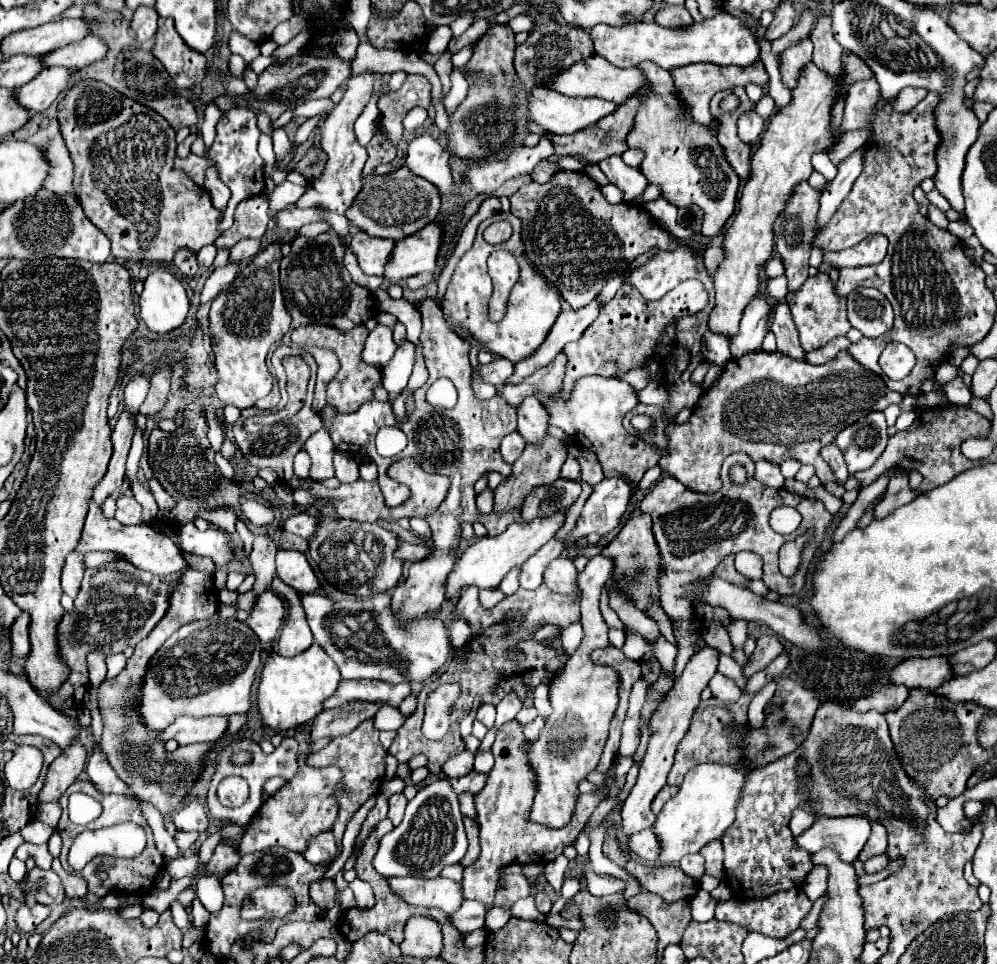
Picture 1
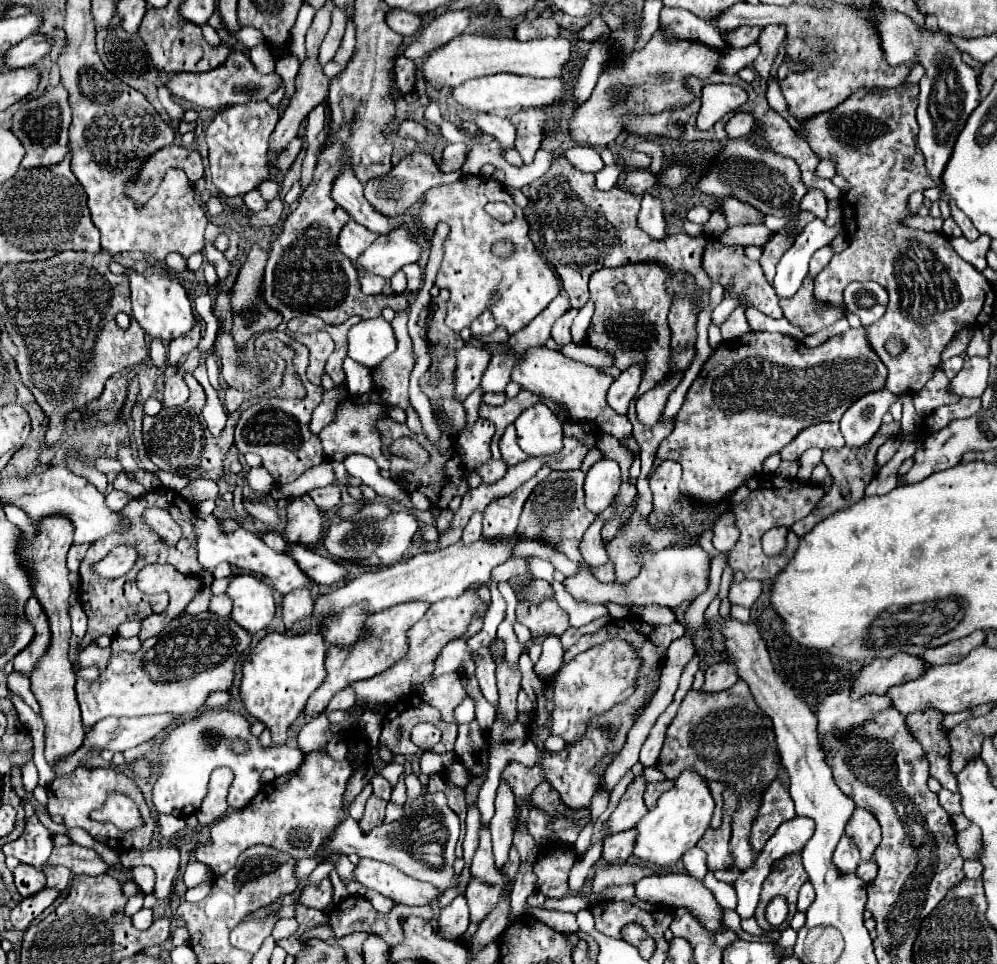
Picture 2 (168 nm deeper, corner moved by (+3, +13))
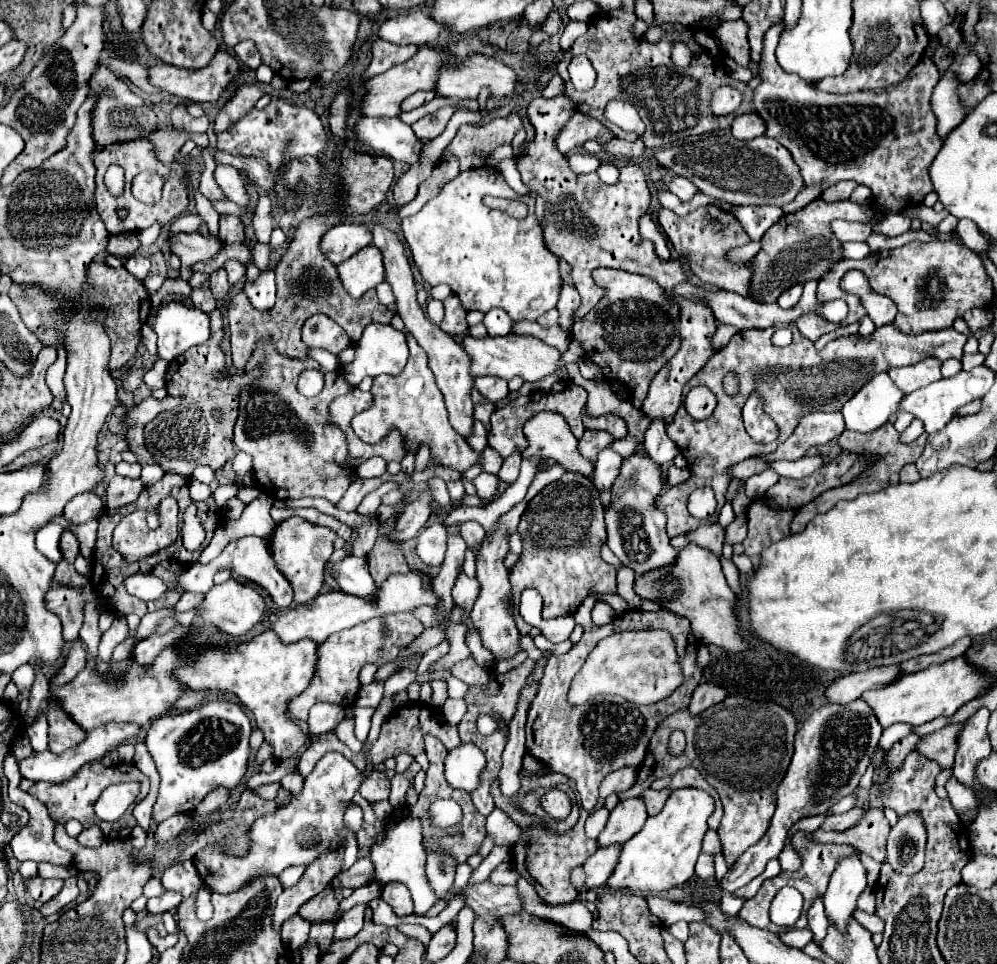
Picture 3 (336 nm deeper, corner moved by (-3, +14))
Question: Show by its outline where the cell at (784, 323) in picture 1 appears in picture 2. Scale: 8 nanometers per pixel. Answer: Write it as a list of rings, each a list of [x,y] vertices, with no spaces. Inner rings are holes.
[[[711,237],[707,241],[705,249],[703,249],[703,269],[711,277],[711,281],[719,283],[723,289],[731,289],[739,297],[745,297],[761,313],[771,315],[775,319],[783,317],[781,307],[779,307],[779,299],[775,295],[775,289],[773,289],[773,285],[769,285],[765,281],[765,275],[763,275],[763,269],[759,265],[759,261],[747,259],[741,245],[723,245],[719,239]]]

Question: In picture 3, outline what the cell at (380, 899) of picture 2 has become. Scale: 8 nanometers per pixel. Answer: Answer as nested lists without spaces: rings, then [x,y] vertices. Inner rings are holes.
[[[401,924],[398,929],[407,936],[417,938],[423,945],[427,946],[431,940],[432,933],[420,925]]]

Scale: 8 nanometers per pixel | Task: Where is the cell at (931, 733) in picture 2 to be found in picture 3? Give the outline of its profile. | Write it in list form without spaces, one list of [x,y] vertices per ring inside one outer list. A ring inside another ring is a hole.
[[[951,776],[951,778],[947,780],[945,790],[947,790],[949,800],[951,800],[953,808],[957,810],[957,814],[965,812],[967,808],[975,808],[975,806],[977,806],[977,800],[975,800],[973,790],[967,788],[967,786],[961,786],[961,784],[955,780],[955,776]]]

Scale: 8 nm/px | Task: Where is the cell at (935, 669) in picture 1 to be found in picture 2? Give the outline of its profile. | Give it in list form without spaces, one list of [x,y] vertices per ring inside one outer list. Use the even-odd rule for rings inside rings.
[[[897,653],[891,659],[873,659],[861,669],[857,681],[853,683],[851,697],[883,695],[893,685],[903,685],[905,681],[913,681],[913,677],[921,677],[925,669],[925,661],[909,653]]]

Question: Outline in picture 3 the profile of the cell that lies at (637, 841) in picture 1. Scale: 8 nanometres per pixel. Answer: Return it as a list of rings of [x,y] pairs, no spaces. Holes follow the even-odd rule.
[[[611,844],[605,848],[599,848],[583,866],[585,866],[585,888],[599,888],[607,882],[607,878],[613,874],[615,864],[619,862],[621,844]]]

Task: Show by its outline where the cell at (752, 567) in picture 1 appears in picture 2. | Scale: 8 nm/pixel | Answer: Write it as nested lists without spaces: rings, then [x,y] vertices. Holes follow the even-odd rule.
[[[725,513],[717,523],[715,523],[715,535],[713,535],[713,547],[717,551],[729,551],[737,543],[739,529],[735,527],[735,517],[733,513]]]

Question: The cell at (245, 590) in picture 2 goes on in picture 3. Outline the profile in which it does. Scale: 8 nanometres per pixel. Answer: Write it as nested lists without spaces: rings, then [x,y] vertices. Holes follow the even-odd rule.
[[[235,578],[213,586],[207,594],[205,594],[205,602],[197,608],[197,612],[201,612],[201,620],[207,624],[215,624],[217,628],[223,628],[223,632],[231,634],[231,636],[243,636],[245,632],[249,632],[253,626],[257,626],[265,614],[265,600],[261,598],[261,594],[243,582],[237,582]]]

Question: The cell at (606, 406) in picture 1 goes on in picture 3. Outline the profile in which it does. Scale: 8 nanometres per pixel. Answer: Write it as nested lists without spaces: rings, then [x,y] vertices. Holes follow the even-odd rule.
[[[465,336],[463,338],[463,348],[465,352],[471,356],[473,364],[471,364],[471,374],[473,376],[499,376],[503,380],[511,380],[515,376],[523,378],[525,382],[539,382],[551,374],[559,374],[563,368],[559,366],[563,354],[559,350],[555,350],[553,346],[545,344],[543,340],[535,338],[535,336],[497,336],[497,338],[473,338],[473,336]]]

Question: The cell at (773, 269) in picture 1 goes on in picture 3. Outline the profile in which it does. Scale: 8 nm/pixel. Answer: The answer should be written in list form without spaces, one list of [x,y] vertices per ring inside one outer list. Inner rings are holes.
[[[749,242],[747,246],[741,246],[737,252],[739,252],[739,260],[749,260],[749,258],[755,258],[757,252],[761,250],[761,244],[759,242]]]

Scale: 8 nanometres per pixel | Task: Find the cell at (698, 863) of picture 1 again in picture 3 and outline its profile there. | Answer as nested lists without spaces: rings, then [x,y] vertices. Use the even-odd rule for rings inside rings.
[[[701,854],[699,860],[697,860],[697,864],[695,864],[695,874],[697,874],[699,878],[703,878],[703,880],[713,878],[713,876],[715,876],[715,870],[713,870],[713,856]]]

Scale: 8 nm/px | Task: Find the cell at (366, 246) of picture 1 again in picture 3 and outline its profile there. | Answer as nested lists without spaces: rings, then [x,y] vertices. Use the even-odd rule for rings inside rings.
[[[345,222],[345,224],[331,228],[327,232],[327,236],[323,236],[321,248],[333,264],[341,264],[347,258],[351,258],[353,254],[357,254],[361,248],[369,246],[371,240],[373,240],[373,236],[365,224]]]

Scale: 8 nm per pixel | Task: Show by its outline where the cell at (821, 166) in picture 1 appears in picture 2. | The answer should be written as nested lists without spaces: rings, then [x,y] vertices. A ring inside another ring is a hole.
[[[772,72],[771,77],[768,82],[767,92],[766,92],[766,99],[769,103],[769,106],[779,113],[785,120],[788,121],[789,125],[796,131],[803,130],[801,124],[796,122],[795,119],[789,114],[787,110],[787,104],[785,99],[781,93],[781,89],[779,86],[779,80],[776,77],[777,73]]]

